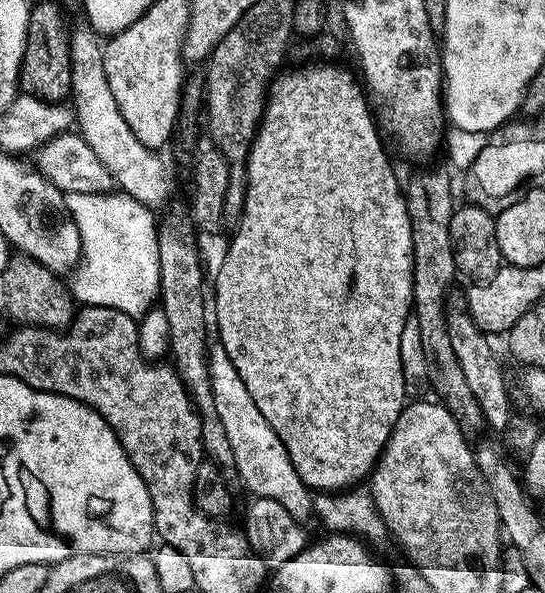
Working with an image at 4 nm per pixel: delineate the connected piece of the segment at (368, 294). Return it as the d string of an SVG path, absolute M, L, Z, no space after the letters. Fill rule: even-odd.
M317 63L296 68L293 72L281 71L270 85L264 117L260 119L256 139L246 153L248 168L244 185L244 213L240 215L239 224L235 225L233 232L236 233L228 244L228 253L216 272L214 332L220 335L219 347L230 354L234 370L238 370L242 382L246 382L250 398L254 398L258 410L262 410L262 418L266 418L274 434L282 438L282 446L286 446L290 462L294 462L294 470L300 475L302 483L317 493L335 494L371 477L380 455L384 453L384 443L390 438L406 403L402 374L402 326L406 326L412 312L412 227L402 180L400 184L388 161L388 152L376 133L372 112L364 101L365 89L361 81L356 81L346 69L339 68L339 63Z

